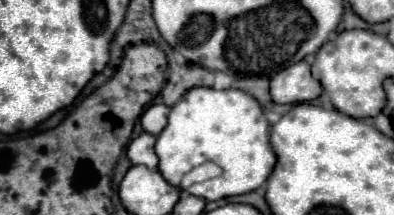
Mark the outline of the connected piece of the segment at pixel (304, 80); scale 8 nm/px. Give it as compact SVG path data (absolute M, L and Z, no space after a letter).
M298 61L298 65L290 65L280 71L270 81L270 95L274 103L302 103L314 101L322 93L322 85L310 75L310 65L306 61Z

